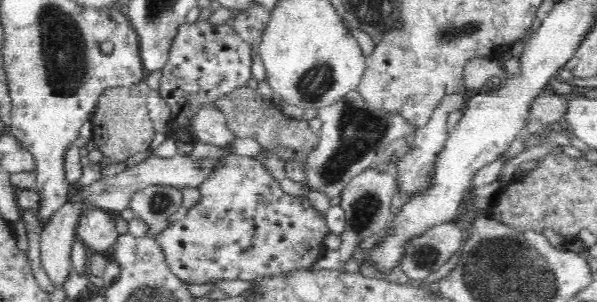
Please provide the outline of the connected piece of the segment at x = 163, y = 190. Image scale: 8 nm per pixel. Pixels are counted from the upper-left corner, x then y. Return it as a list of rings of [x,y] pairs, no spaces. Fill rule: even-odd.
[[[149,185],[129,197],[129,210],[147,225],[147,237],[155,239],[171,224],[169,218],[181,204],[181,191],[165,185]]]

